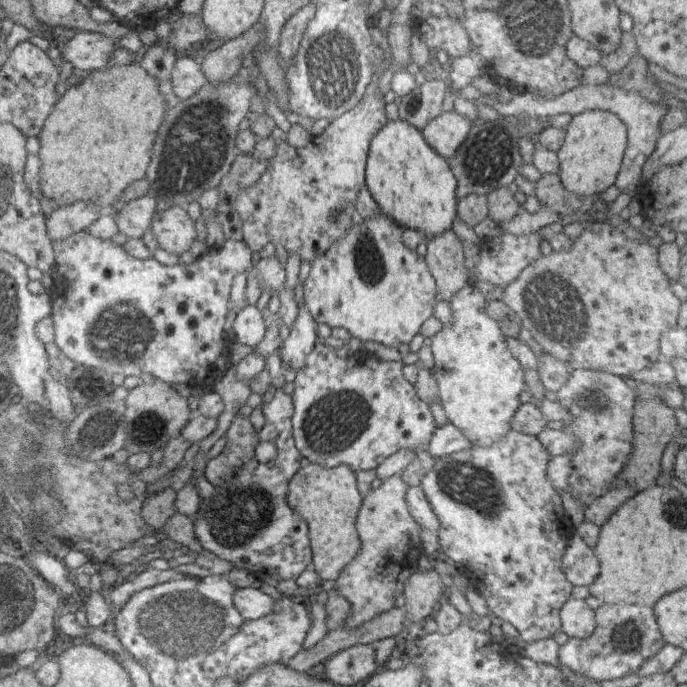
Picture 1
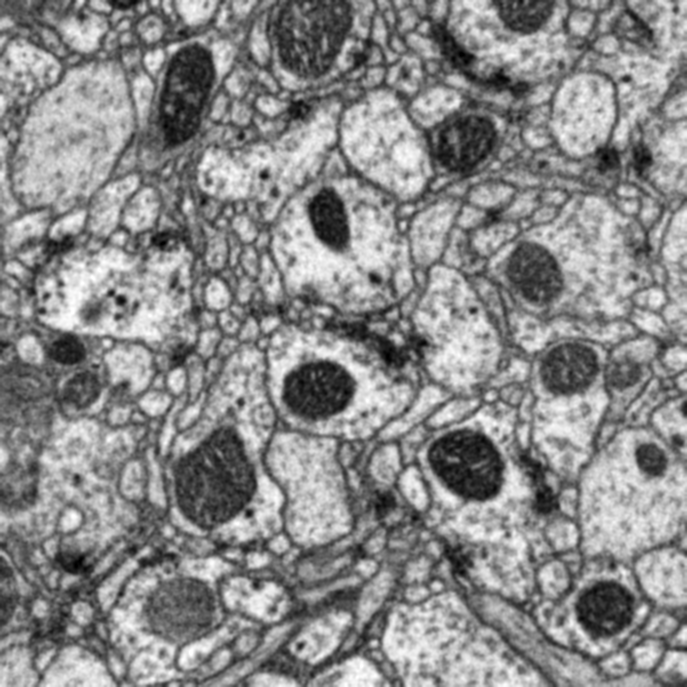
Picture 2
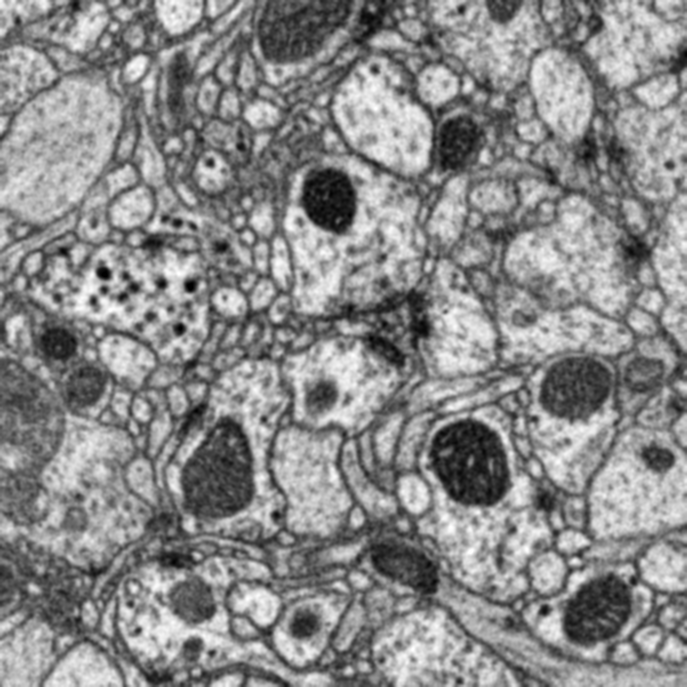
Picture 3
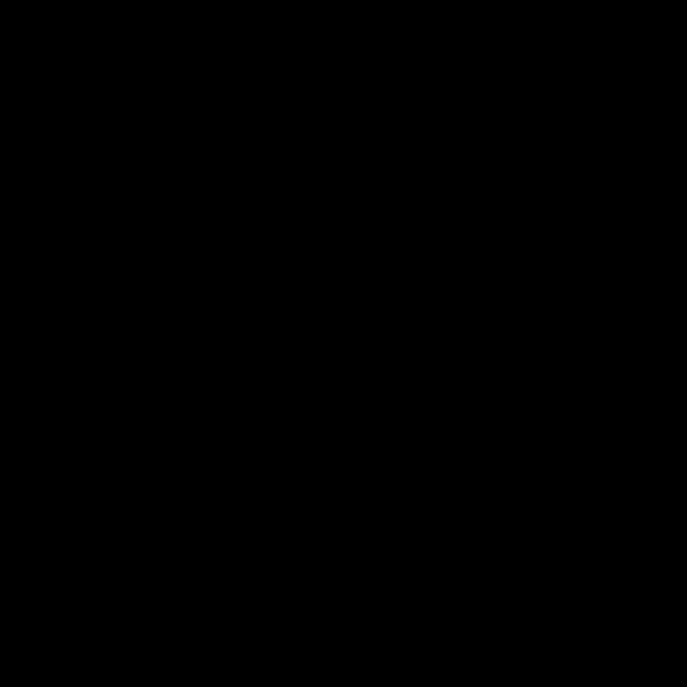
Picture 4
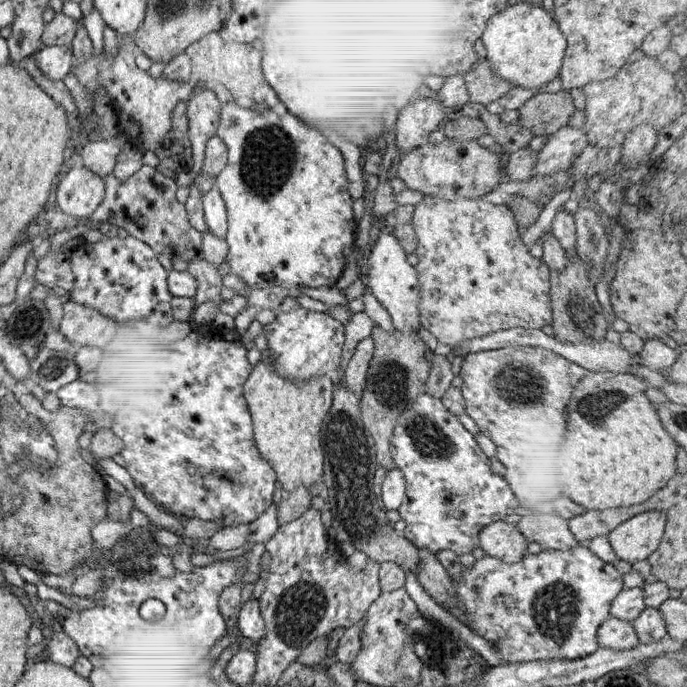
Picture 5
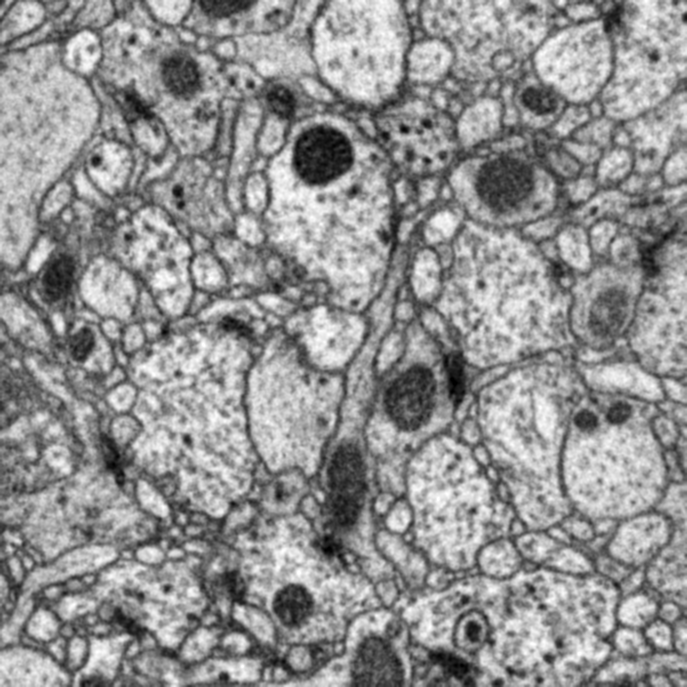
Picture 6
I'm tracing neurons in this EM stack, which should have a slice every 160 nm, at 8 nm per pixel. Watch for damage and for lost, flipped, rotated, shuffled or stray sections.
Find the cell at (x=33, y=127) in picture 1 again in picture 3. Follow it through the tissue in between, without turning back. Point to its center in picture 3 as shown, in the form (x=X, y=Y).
(x=4, y=78)

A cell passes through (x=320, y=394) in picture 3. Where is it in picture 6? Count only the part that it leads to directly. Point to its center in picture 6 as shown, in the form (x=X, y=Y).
(x=329, y=337)

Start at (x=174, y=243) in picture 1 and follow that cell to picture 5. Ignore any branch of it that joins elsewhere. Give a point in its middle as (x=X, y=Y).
(x=80, y=191)

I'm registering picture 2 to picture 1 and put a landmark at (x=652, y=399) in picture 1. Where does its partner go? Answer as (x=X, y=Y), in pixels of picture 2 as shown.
(x=627, y=355)

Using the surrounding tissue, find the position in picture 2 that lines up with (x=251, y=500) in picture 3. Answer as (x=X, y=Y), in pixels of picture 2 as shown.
(x=250, y=494)

